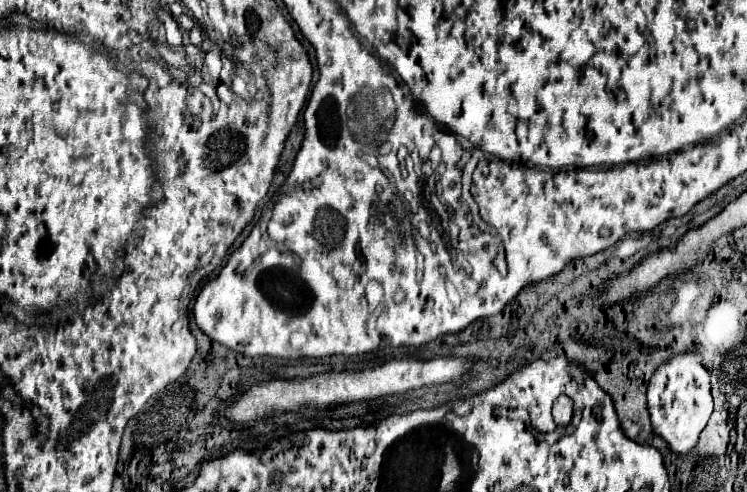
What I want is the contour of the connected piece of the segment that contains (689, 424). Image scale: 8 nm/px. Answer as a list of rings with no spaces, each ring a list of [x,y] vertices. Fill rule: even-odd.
[[[680,353],[656,369],[648,383],[648,411],[654,433],[660,435],[670,445],[670,449],[688,453],[696,445],[698,435],[712,415],[710,375],[704,369],[698,353]]]

